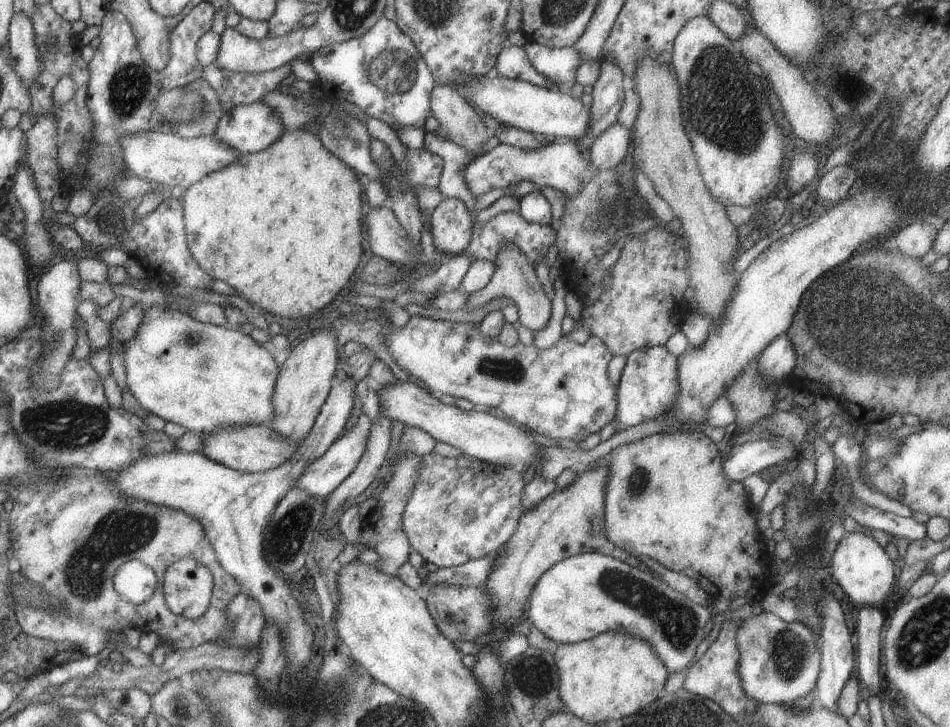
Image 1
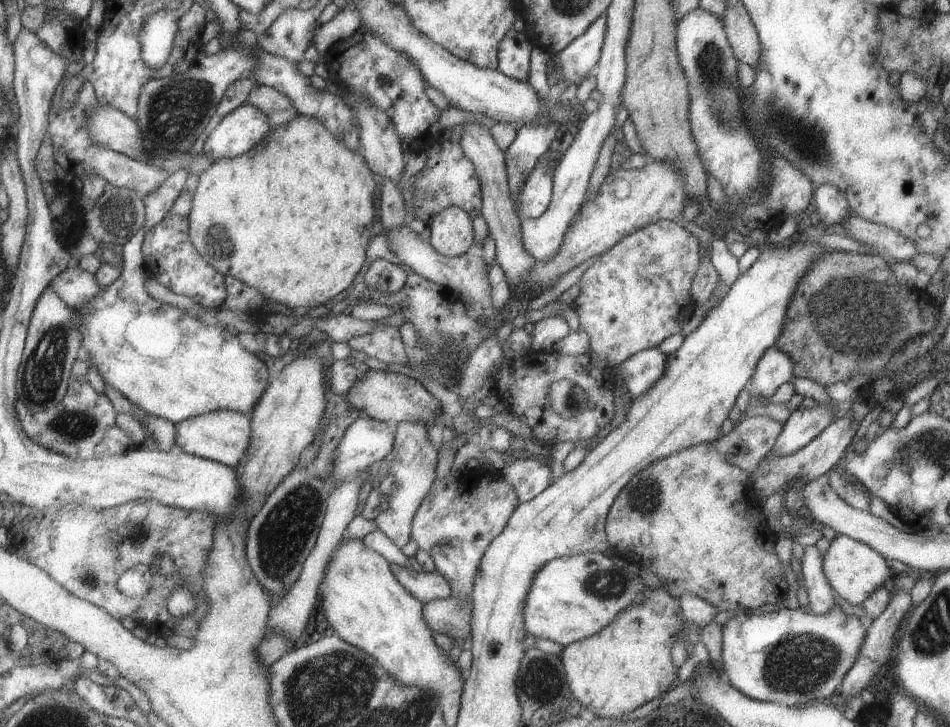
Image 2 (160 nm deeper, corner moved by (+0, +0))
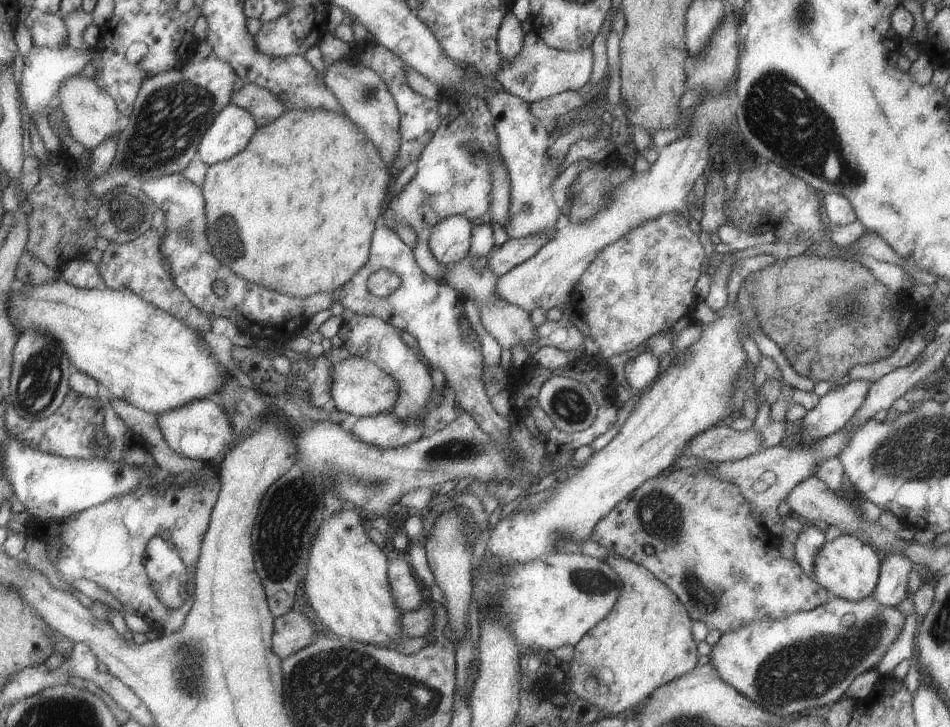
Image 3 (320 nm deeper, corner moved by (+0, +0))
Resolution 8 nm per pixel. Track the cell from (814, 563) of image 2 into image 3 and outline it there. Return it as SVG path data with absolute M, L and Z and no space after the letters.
M804 525L793 544L794 561L812 578L812 564L817 551L825 542L823 526Z

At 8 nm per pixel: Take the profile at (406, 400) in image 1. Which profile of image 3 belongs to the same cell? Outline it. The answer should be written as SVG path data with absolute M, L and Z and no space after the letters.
M349 354L339 362L332 363L330 398L336 410L353 414L356 417L368 417L391 410L398 388L395 381L385 374L374 362Z

